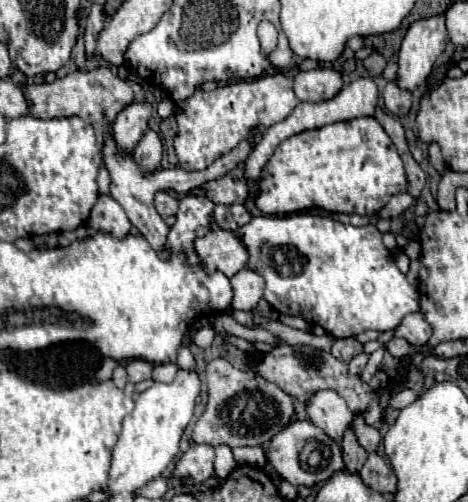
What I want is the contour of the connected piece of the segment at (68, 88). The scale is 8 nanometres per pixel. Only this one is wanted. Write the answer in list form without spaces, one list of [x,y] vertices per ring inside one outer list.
[[[94,68],[88,72],[66,74],[64,78],[58,78],[52,84],[32,84],[32,86],[24,88],[24,94],[30,100],[30,114],[36,118],[80,116],[82,120],[92,124],[100,148],[104,146],[106,138],[110,136],[110,128],[112,128],[112,122],[116,120],[118,112],[134,102],[130,84],[126,80],[120,80],[108,68]]]

